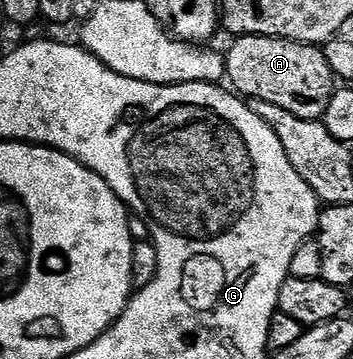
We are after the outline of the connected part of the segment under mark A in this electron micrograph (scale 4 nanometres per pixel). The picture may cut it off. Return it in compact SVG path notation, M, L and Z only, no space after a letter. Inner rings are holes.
M239 36L225 53L225 79L237 95L272 102L296 114L296 118L322 120L336 89L336 77L328 66L325 51L312 44L282 40L278 36Z

